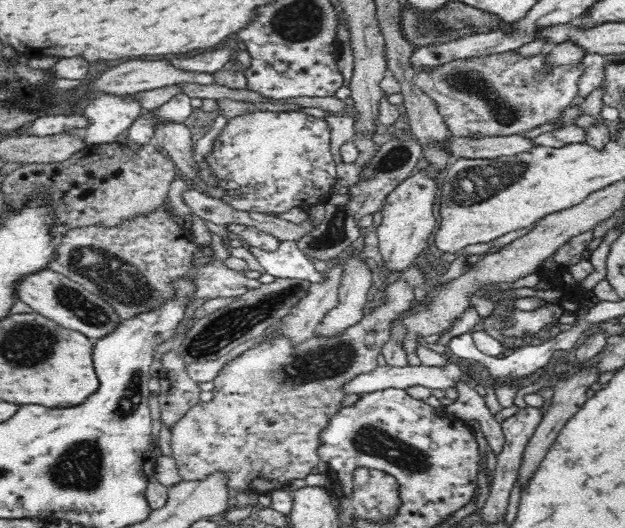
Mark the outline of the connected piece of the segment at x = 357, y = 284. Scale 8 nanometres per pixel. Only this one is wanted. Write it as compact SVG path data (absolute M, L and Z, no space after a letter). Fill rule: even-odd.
M348 255L338 287L339 303L322 317L315 330L316 337L334 337L344 333L363 317L367 294L373 283L372 273L364 259Z

